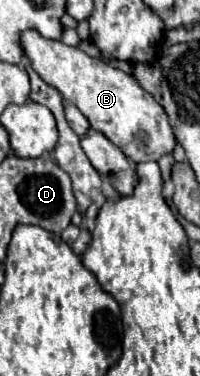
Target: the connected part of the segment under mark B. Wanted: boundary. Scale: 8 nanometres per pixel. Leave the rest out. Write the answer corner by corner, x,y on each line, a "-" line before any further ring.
37,31
23,33
21,45
39,77
53,85
65,101
77,105
91,127
111,137
111,141
119,145
129,161
159,161
163,155
173,153
177,141
167,123
167,115
155,97
135,81
135,77
117,67
111,67
101,59
89,57
79,47
69,47
63,41
45,39

